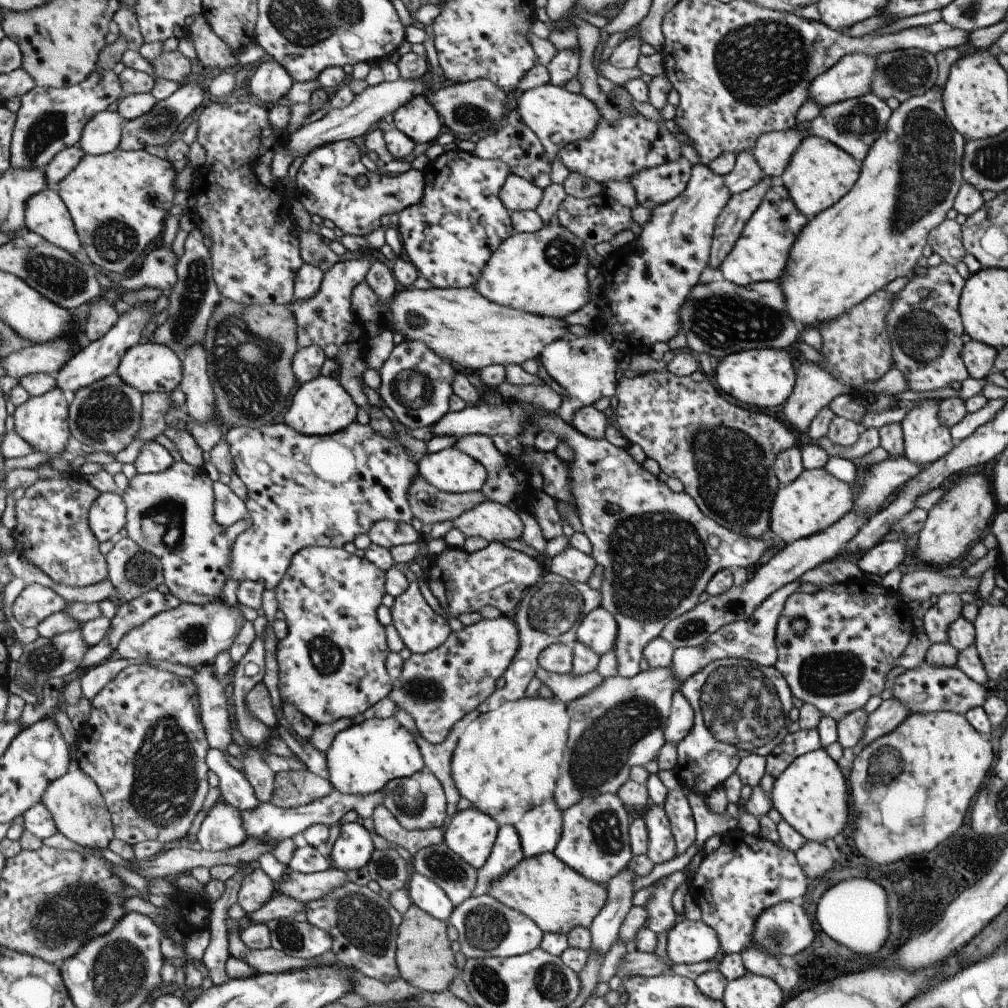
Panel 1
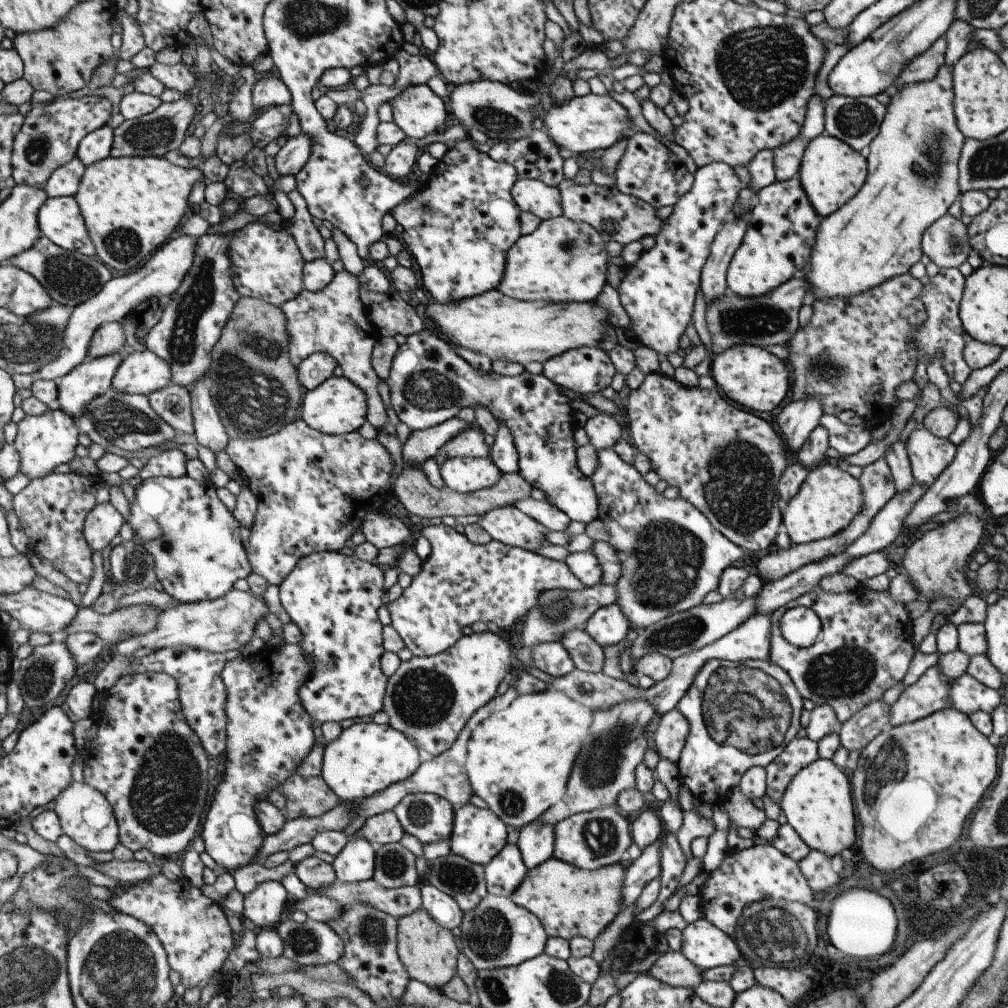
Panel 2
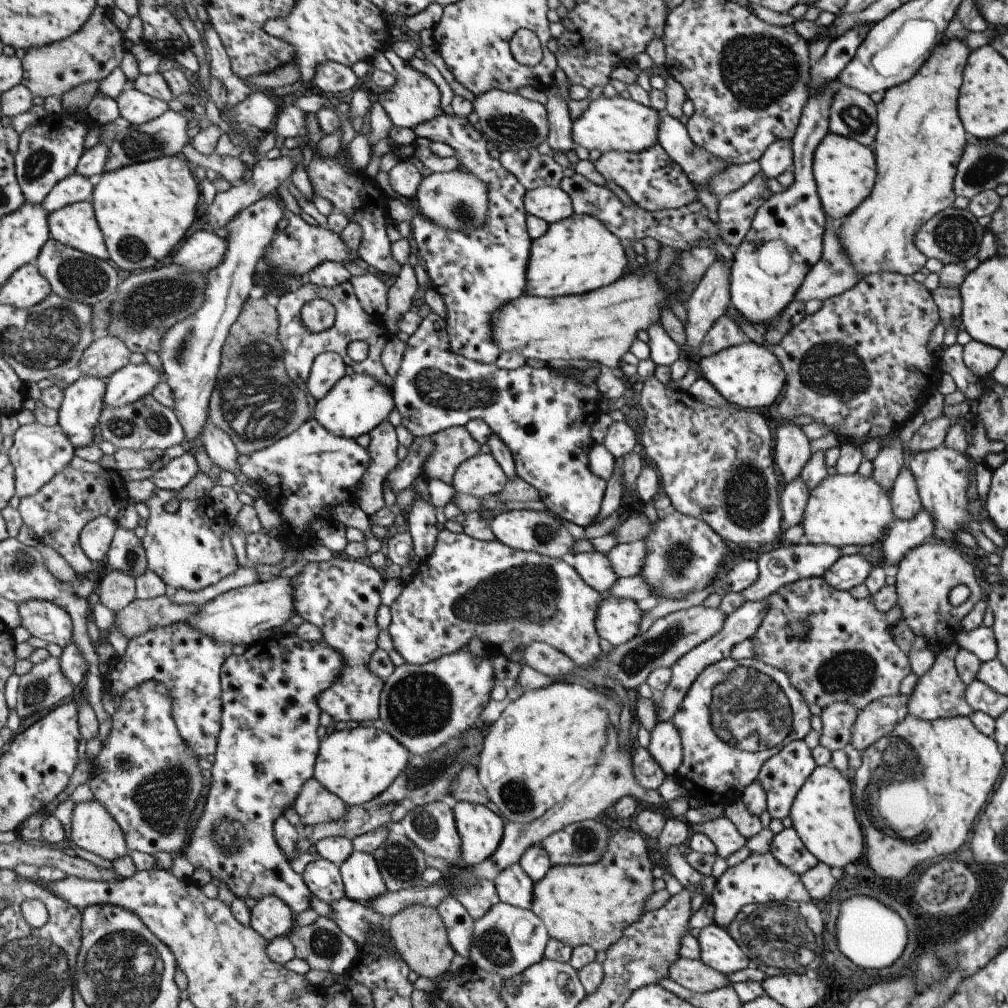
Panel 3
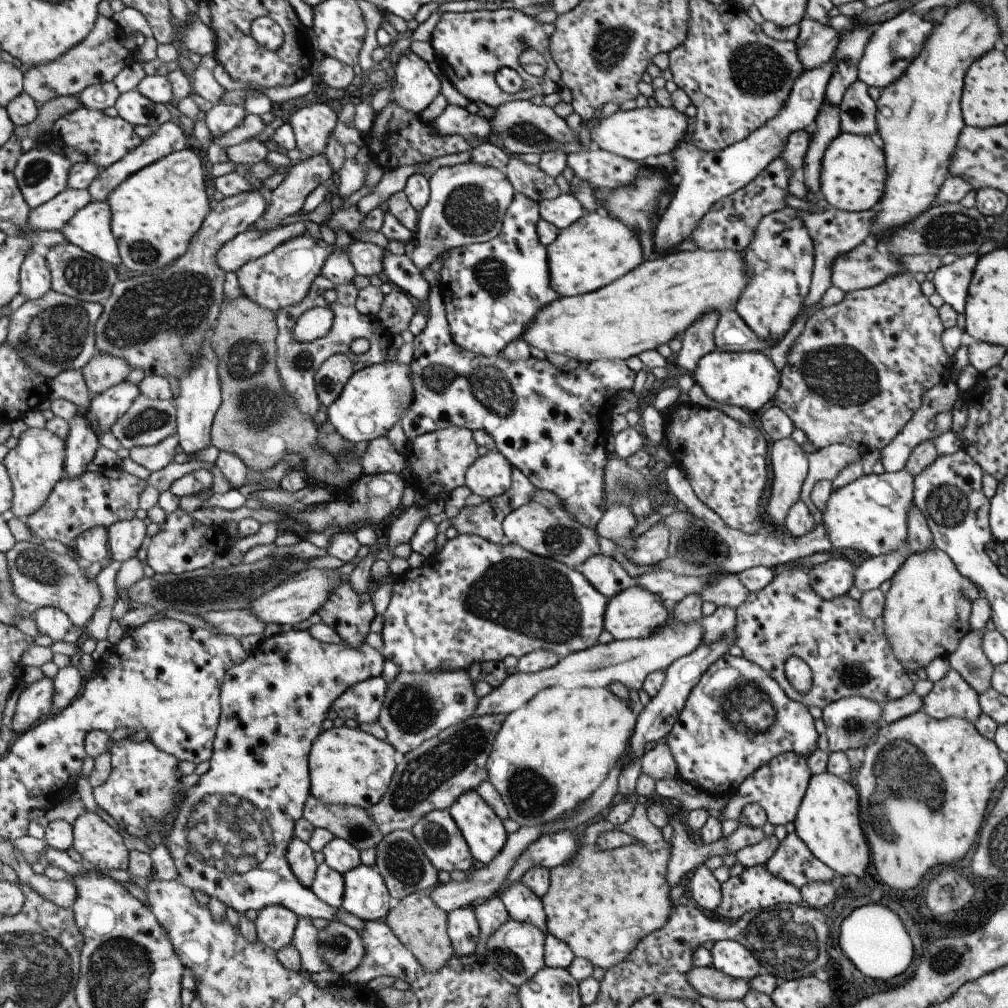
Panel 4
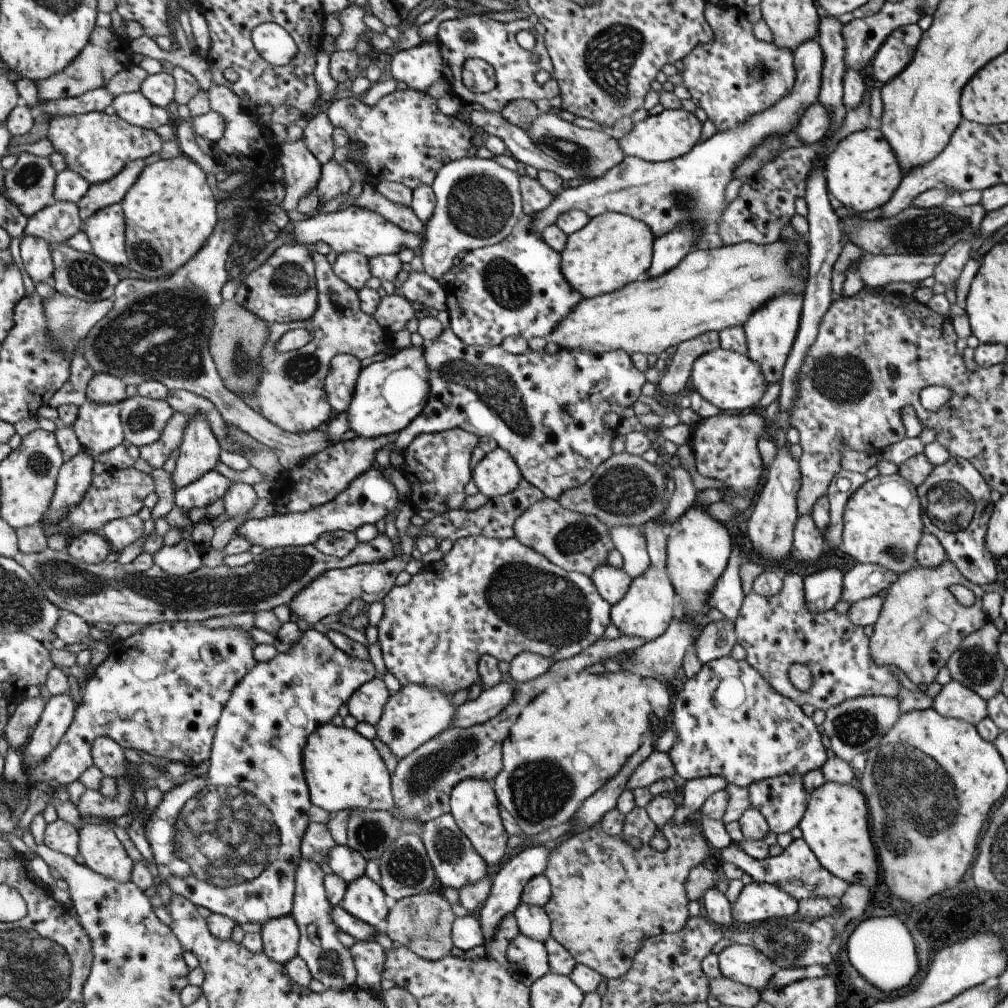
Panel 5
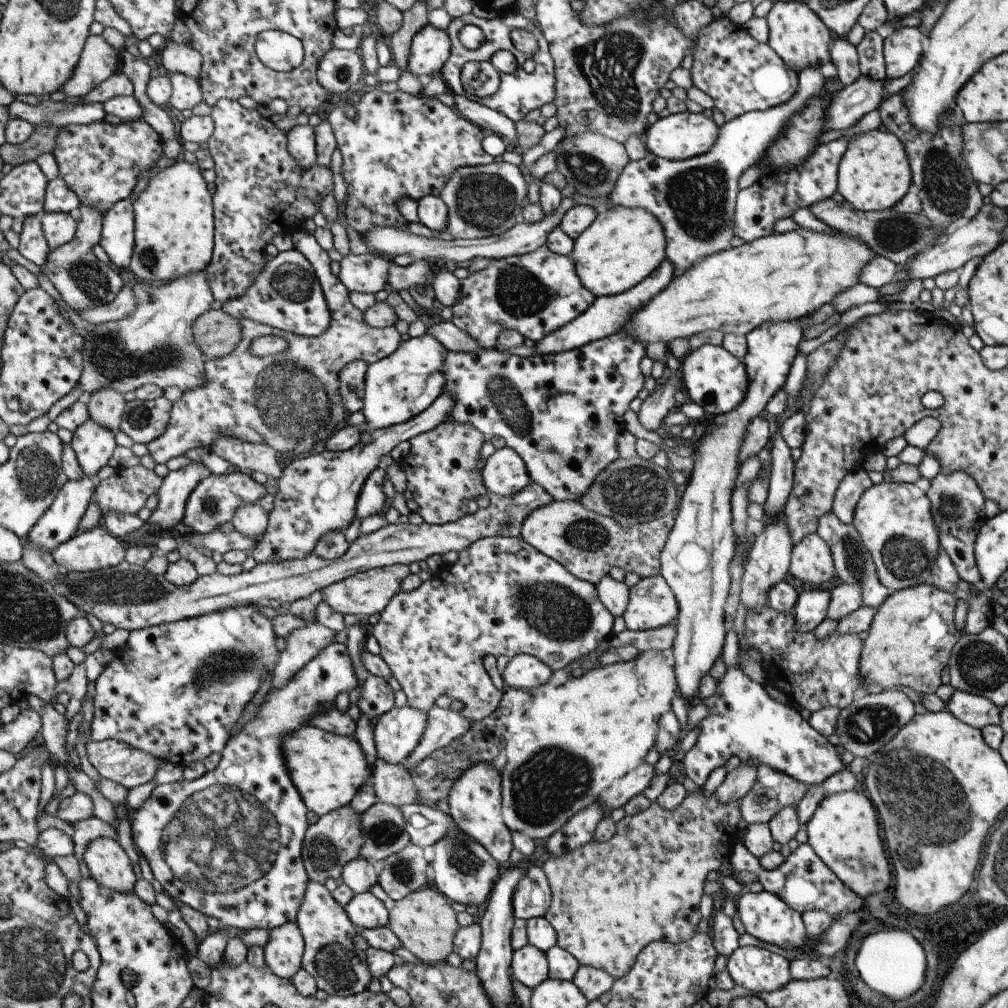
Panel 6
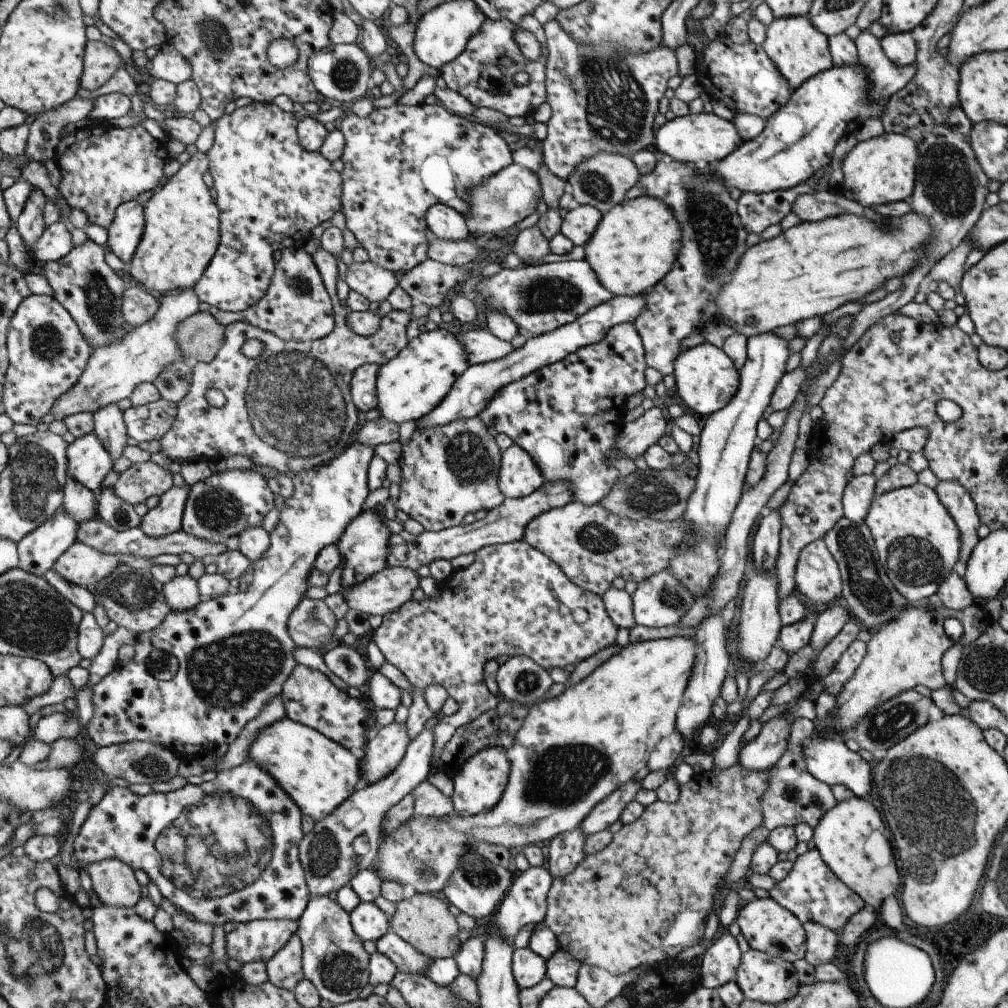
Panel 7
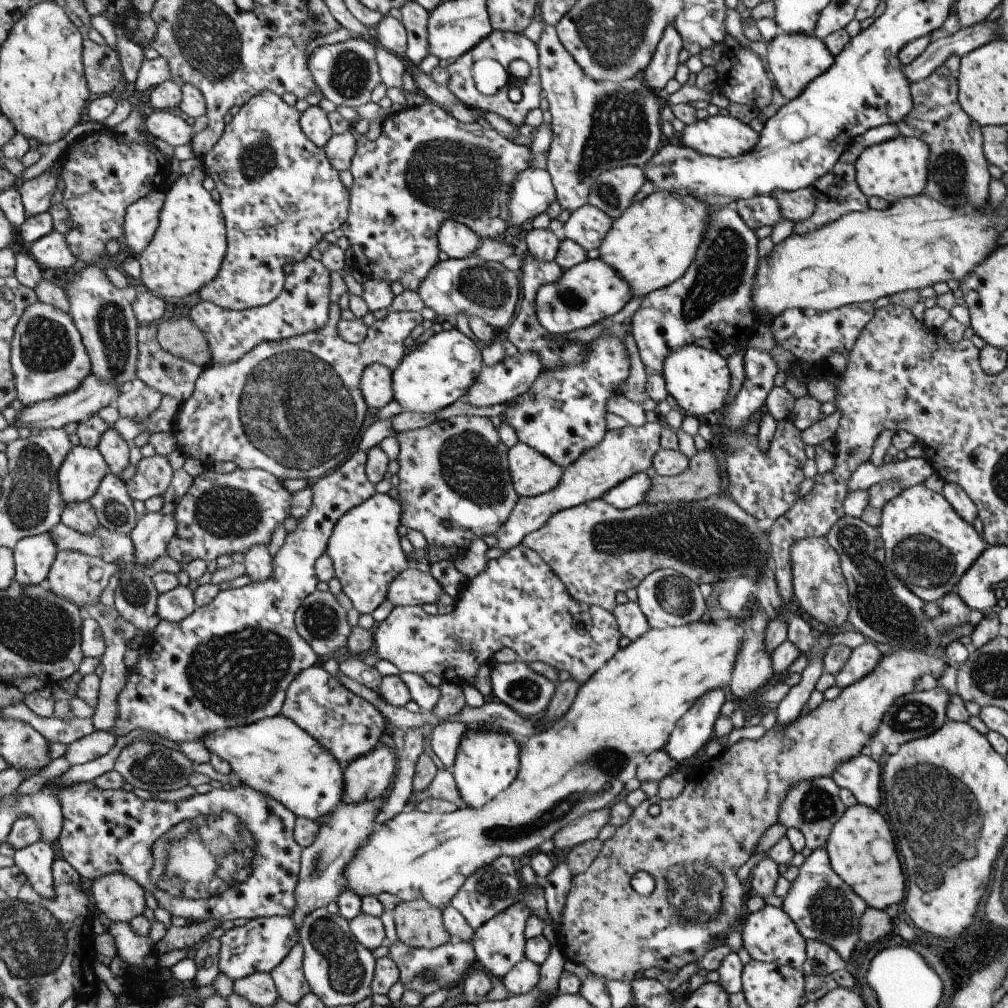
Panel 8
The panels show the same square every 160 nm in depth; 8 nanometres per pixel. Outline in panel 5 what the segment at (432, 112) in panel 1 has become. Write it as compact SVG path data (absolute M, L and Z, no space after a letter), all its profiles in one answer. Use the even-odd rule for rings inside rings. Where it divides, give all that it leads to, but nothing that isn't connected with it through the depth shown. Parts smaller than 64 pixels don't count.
M438 40L423 41L406 51L393 52L390 62L390 73L395 81L426 93L439 78L445 78L444 69L444 56Z

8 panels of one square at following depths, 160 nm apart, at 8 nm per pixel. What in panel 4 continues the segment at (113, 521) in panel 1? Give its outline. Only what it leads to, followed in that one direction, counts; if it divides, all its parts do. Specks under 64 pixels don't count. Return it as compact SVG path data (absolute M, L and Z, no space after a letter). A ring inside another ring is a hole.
M108 527L92 528L79 535L74 553L83 561L103 562L109 558L110 533Z

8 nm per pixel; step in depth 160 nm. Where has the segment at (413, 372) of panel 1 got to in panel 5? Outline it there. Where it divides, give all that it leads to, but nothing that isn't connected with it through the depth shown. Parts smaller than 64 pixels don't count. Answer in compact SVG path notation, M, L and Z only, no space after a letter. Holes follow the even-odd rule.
M448 328L444 333L433 342L426 341L424 344L426 352L426 361L430 366L430 383L431 394L430 402L427 403L426 408L413 423L410 424L405 430L398 433L397 440L395 440L395 452L404 454L409 448L409 445L423 433L438 433L445 432L454 428L462 428L466 431L475 433L479 436L491 436L498 443L499 447L507 449L515 460L518 462L519 468L522 469L522 475L531 483L535 485L545 496L550 499L556 499L563 491L567 489L574 489L581 486L586 480L591 478L593 471L604 460L607 460L612 455L611 441L617 432L615 431L621 417L621 411L625 410L627 406L632 406L633 402L637 400L640 395L641 386L646 381L643 373L639 372L638 368L631 362L630 355L623 350L610 350L605 353L593 352L589 349L572 349L572 348L559 348L554 354L546 354L543 351L529 351L516 355L507 352L503 345L496 347L476 347L465 344L454 332L453 329Z

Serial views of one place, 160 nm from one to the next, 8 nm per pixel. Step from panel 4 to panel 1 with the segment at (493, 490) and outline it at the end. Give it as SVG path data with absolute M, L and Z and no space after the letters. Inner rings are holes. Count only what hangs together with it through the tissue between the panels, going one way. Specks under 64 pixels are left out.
M456 446L439 451L427 453L418 465L421 476L425 477L435 488L447 493L468 493L481 491L486 486L490 474L484 464L475 457L459 450Z

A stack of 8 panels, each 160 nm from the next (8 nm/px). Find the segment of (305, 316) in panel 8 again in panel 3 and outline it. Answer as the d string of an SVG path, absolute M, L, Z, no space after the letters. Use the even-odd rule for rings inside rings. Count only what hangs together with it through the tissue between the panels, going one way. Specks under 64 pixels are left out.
M284 207L284 209L286 210L284 212L284 216L288 219L289 224L286 227L286 229L283 229L282 231L278 232L274 242L271 243L269 248L266 250L266 255L264 256L264 258L262 260L262 266L256 273L256 278L257 278L256 282L257 283L260 282L259 279L262 278L263 272L266 272L266 276L269 279L272 278L272 273L280 273L281 275L287 275L288 273L290 273L291 275L294 275L295 277L301 277L301 278L306 279L306 277L310 274L311 271L314 270L314 268L317 268L320 264L326 263L327 261L341 261L343 264L349 264L349 262L352 262L355 264L355 262L360 258L359 250L356 251L355 249L350 249L350 246L346 243L346 240L343 240L343 237L340 235L340 233L335 233L335 232L332 232L331 230L323 229L319 226L312 226L311 224L308 224L307 222L305 222L305 220L303 220L303 218L301 218L301 216L292 214L285 207Z

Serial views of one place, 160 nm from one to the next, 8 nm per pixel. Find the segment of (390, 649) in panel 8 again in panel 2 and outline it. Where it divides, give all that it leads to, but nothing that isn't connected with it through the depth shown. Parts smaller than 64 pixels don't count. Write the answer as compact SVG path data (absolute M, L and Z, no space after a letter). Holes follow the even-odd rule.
M445 524L429 525L423 529L423 534L432 544L431 556L424 561L421 572L414 576L401 598L387 604L392 625L415 657L432 657L449 650L464 637L463 628L473 626L475 622L494 622L500 632L506 632L517 622L523 622L525 616L538 606L544 591L581 591L585 588L563 561L555 562L535 551L512 547L495 539L486 545L476 545L465 532L459 533ZM569 630L558 640L576 669L587 673L599 673L604 662L603 650L591 636L581 630Z

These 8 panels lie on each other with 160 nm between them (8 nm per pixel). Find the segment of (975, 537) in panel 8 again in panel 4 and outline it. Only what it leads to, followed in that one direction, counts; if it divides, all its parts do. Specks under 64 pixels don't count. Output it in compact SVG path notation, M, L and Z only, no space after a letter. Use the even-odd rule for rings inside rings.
M904 468L882 474L863 474L843 488L832 491L821 511L821 520L833 551L853 548L876 557L902 547L906 540L907 517L912 508L912 478Z

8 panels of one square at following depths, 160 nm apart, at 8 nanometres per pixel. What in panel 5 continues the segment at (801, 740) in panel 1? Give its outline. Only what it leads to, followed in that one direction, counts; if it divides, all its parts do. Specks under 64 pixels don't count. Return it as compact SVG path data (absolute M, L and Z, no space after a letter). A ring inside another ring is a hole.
M781 775L755 781L746 787L750 806L757 809L773 834L785 834L798 826L806 801L799 775Z

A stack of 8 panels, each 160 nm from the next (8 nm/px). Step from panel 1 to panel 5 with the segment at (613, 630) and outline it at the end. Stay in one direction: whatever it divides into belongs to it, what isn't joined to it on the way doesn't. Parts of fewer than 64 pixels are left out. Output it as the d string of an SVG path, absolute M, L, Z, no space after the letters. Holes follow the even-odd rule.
M654 520L647 521L641 527L644 528L649 564L641 576L631 579L623 598L610 607L610 623L616 626L620 634L638 636L646 641L652 641L665 632L673 618L671 610L673 610L674 590L667 576L664 563L666 538L662 533L662 528L659 528Z

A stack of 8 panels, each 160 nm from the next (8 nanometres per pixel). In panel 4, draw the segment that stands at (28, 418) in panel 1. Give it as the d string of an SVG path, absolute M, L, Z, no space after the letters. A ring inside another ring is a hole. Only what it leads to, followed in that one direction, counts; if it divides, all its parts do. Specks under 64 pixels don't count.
M31 427L20 436L17 448L10 449L3 462L14 485L14 502L9 515L27 520L43 508L55 485L66 476L66 450L66 441L47 427Z

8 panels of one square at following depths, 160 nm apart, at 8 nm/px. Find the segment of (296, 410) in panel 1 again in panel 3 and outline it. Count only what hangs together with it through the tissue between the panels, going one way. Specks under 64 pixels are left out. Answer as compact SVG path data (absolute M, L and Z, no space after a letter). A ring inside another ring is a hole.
M354 372L345 375L329 395L314 402L313 416L337 436L355 439L363 434L369 435L374 428L385 423L395 408L397 404L393 388L390 389L374 376Z

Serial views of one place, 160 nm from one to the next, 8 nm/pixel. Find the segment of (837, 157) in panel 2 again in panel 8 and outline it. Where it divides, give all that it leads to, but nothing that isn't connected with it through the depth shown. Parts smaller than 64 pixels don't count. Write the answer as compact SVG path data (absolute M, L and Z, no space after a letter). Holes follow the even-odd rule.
M897 135L891 140L867 147L854 160L859 190L867 197L879 197L889 204L902 198L921 195L927 182L928 146L920 138Z

